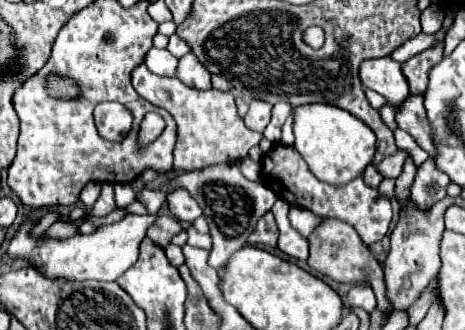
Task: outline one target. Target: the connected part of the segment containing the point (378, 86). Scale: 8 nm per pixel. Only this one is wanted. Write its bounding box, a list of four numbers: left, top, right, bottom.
[360,56,410,106]

